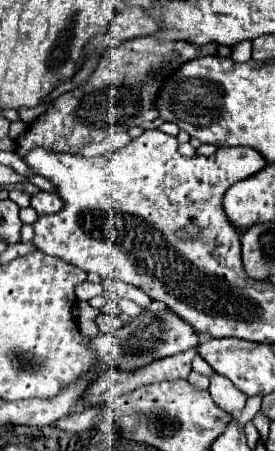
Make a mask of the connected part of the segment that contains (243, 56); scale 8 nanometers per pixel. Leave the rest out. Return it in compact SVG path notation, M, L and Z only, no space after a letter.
M242 41L242 43L238 43L238 45L234 47L234 51L232 51L232 59L234 59L234 61L244 63L244 61L248 61L250 57L252 57L252 41Z

